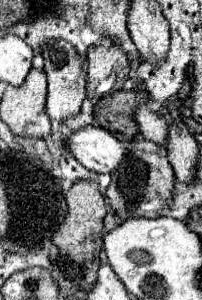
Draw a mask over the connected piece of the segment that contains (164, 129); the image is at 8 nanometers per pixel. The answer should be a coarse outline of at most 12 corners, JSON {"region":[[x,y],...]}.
{"region":[[139,108],[135,120],[143,138],[165,146],[169,122],[149,108]]}

